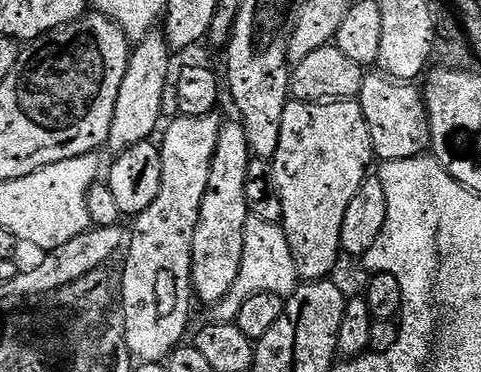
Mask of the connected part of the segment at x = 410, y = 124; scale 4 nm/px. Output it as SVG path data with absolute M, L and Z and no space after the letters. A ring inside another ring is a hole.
M383 73L375 74L365 74L364 84L358 96L364 120L368 122L368 128L370 129L373 152L384 161L390 159L413 159L415 155L425 154L429 150L432 141L432 130L428 124L428 106L424 104L421 88L416 85L409 85L404 81L393 81Z

